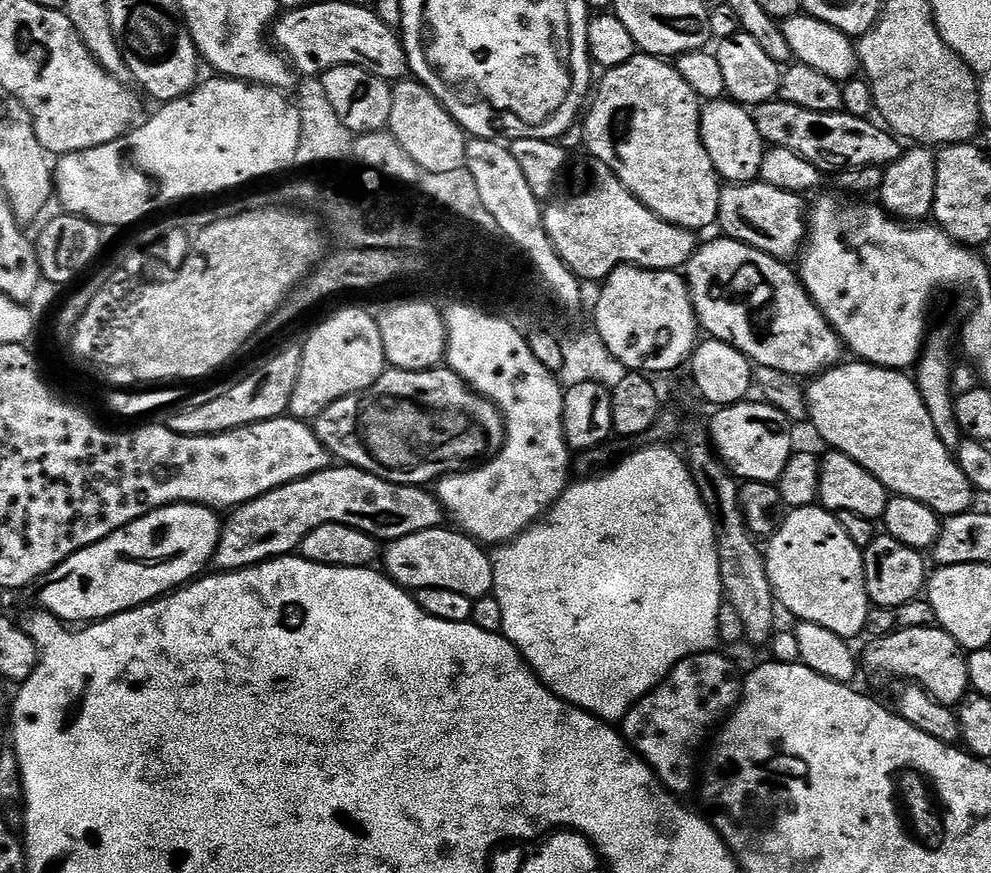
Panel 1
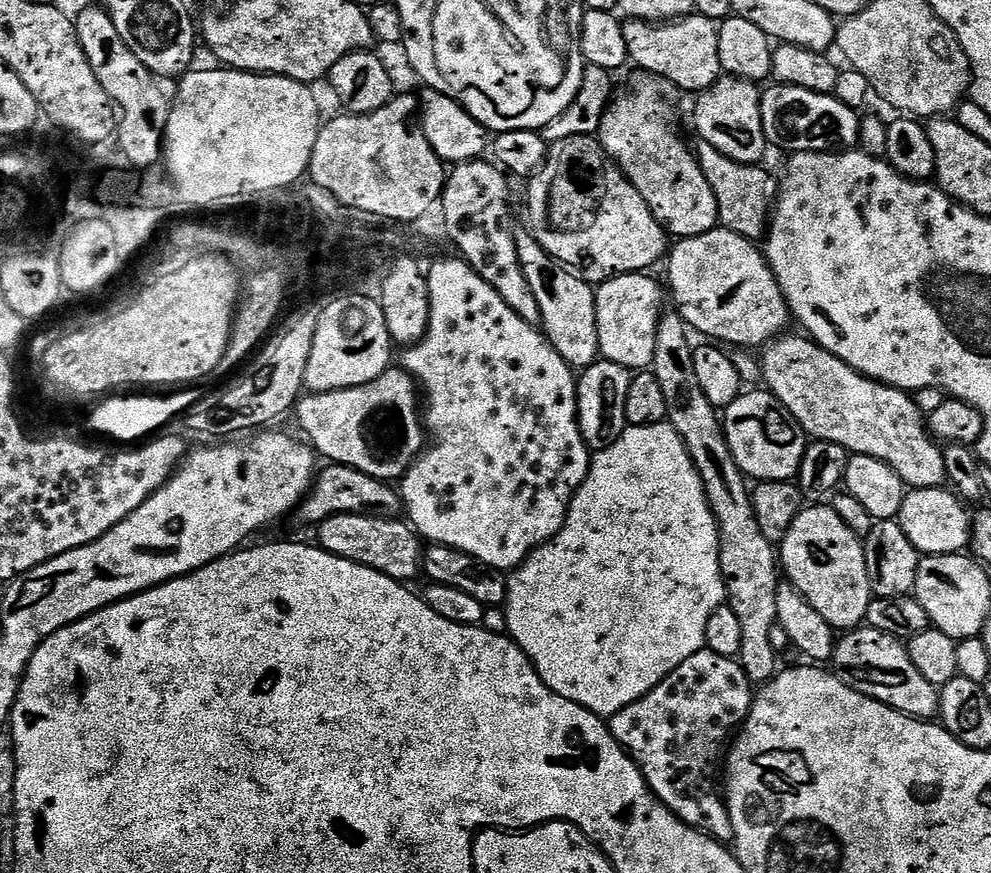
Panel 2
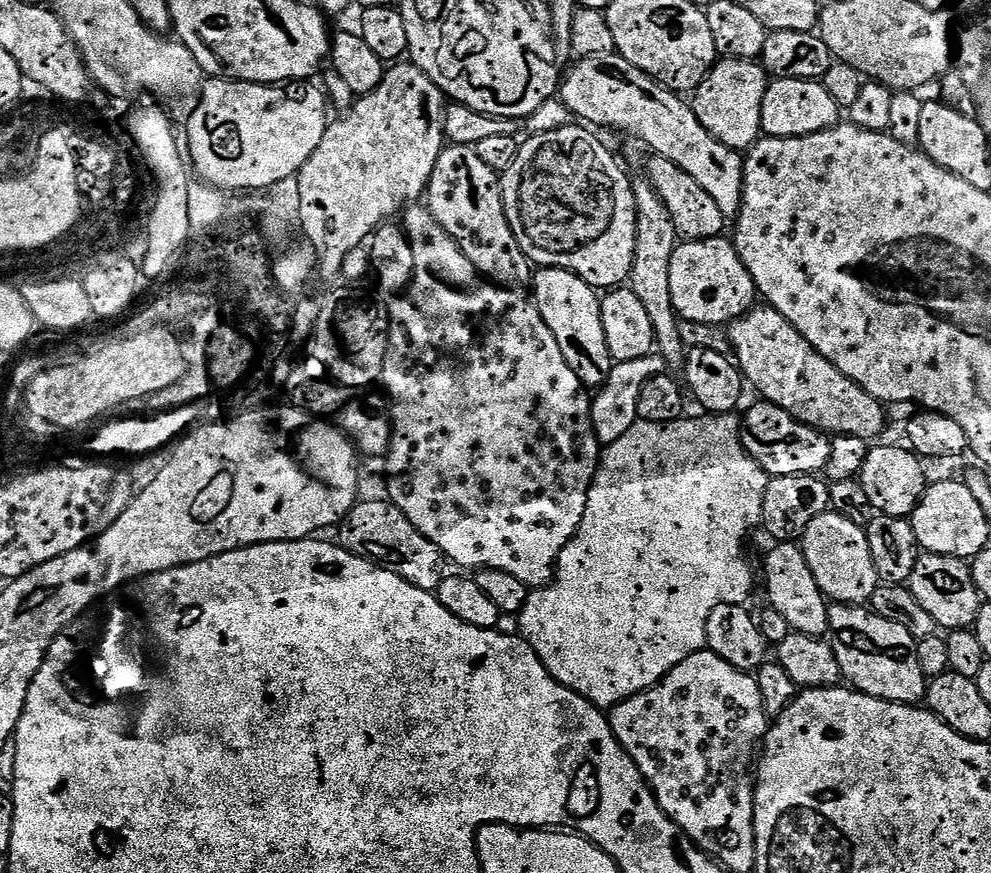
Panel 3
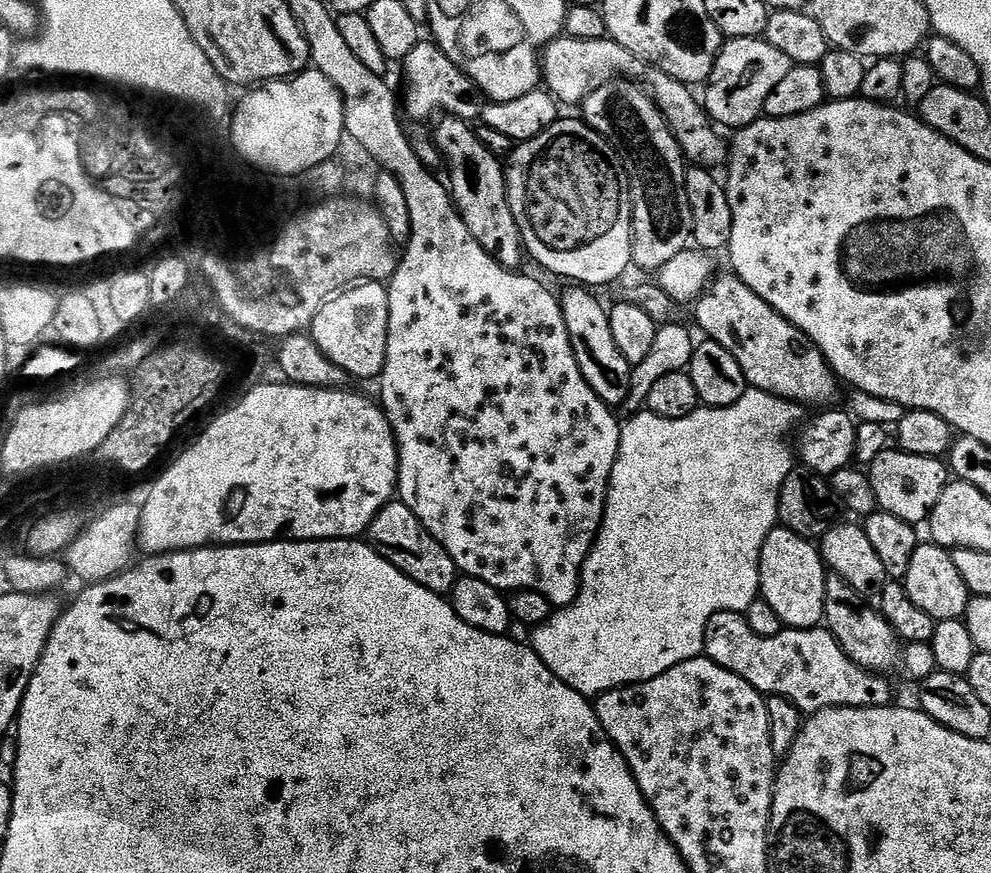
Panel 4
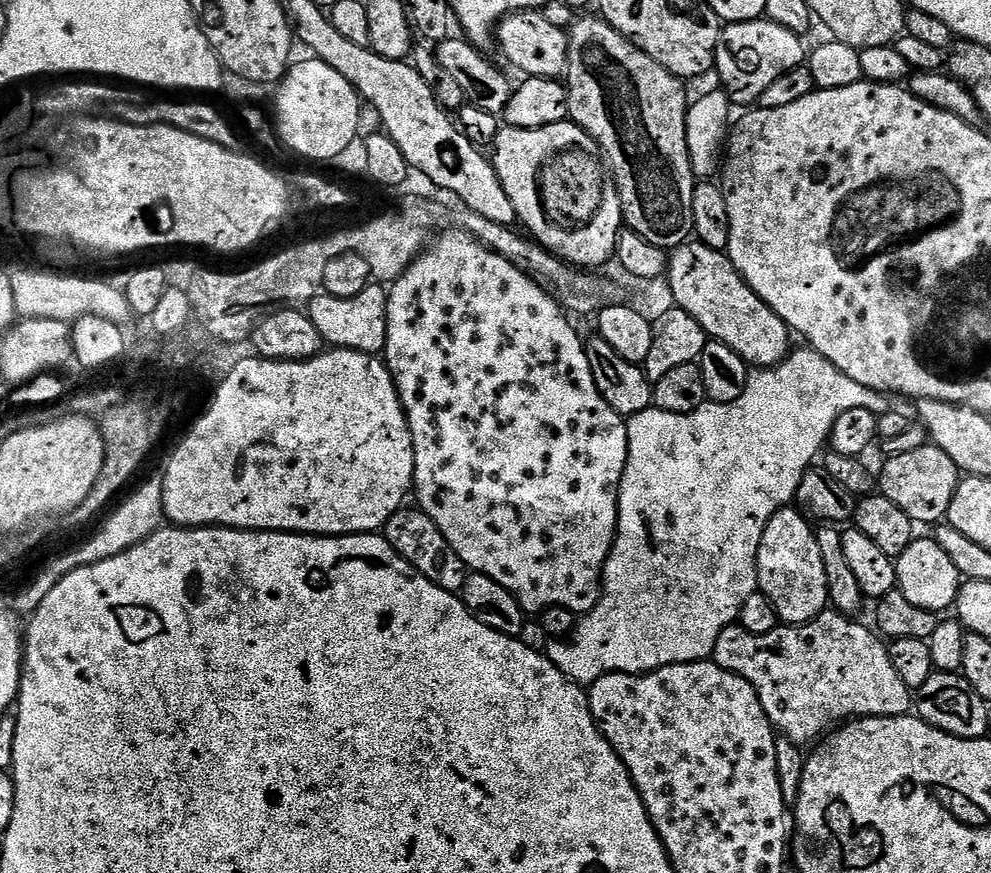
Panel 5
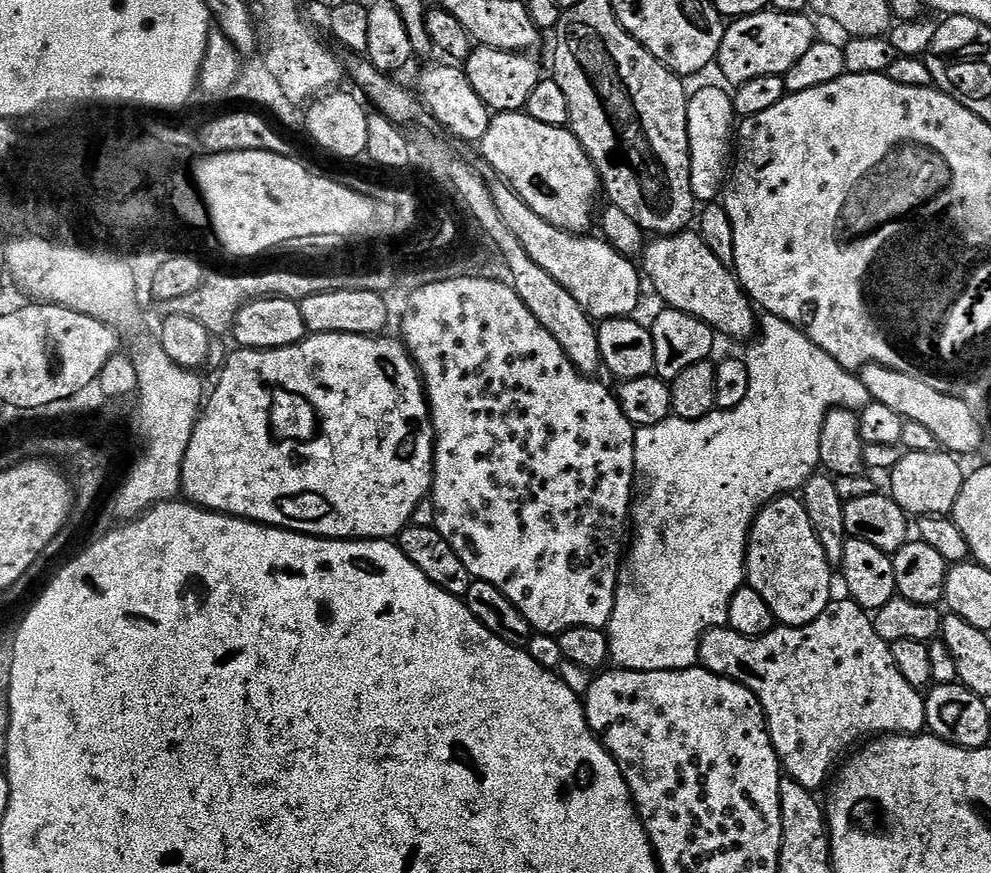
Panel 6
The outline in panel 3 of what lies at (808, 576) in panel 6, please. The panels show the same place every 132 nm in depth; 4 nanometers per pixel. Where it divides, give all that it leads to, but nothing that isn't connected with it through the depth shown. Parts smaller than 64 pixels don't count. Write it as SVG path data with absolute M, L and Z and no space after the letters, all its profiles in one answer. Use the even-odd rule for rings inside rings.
M776 542L771 546L773 548L769 550L768 557L764 560L764 588L768 591L767 603L786 618L793 633L827 637L830 604L822 594L818 582L814 582L814 574L810 574L810 566L804 557L803 547L796 542Z

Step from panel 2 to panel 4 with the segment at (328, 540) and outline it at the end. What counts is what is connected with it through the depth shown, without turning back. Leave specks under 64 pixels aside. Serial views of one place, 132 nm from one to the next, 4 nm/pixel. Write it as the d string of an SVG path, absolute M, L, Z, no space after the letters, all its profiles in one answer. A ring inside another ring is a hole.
M389 502L370 523L366 533L366 543L378 555L386 558L402 574L406 574L418 586L426 586L426 590L441 594L451 593L458 579L458 569L450 558L450 554L422 526L422 522L404 504Z

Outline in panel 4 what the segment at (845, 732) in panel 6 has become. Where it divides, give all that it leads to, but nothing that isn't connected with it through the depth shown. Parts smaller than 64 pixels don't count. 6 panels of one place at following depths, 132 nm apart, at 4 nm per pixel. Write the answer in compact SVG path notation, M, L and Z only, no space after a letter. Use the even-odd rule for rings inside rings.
M719 612L710 618L706 626L703 655L718 666L738 674L738 678L750 682L750 686L754 686L765 697L781 696L788 700L801 714L820 712L824 708L886 708L893 703L892 688L884 681L885 677L867 672L853 662L824 626L785 627L773 637L760 637L750 628L741 613Z

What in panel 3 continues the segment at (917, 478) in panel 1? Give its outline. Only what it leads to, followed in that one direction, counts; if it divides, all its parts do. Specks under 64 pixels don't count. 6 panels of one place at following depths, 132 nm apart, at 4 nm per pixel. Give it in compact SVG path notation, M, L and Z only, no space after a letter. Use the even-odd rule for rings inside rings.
M767 306L753 307L752 311L733 320L727 331L732 340L734 359L745 381L751 387L753 384L767 403L778 405L794 419L827 434L857 436L872 442L883 430L885 405L822 358L822 354L818 354L818 350L794 330L792 323L778 314L778 310Z

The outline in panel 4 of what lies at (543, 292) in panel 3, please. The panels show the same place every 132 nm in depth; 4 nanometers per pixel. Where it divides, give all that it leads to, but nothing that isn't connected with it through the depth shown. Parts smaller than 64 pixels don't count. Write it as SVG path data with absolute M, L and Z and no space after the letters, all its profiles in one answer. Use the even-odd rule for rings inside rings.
M582 286L569 287L569 292L559 297L560 313L566 324L566 334L574 352L574 358L582 370L582 378L594 390L603 404L617 406L630 396L633 365L614 346L614 334L610 334L609 309L595 300L593 293Z

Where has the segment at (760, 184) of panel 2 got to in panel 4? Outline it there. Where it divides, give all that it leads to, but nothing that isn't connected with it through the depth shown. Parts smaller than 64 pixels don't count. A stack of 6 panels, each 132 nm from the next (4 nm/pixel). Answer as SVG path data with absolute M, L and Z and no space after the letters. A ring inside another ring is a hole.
M561 34L547 41L544 52L539 53L540 75L542 84L547 91L556 97L561 105L576 104L584 99L592 88L596 76L612 76L615 72L629 72L632 76L644 76L643 83L661 115L676 144L681 150L683 159L696 166L709 170L715 169L715 164L723 165L726 160L726 144L720 141L721 133L717 131L701 101L692 97L693 89L689 85L670 78L664 72L649 68L644 61L639 60L630 50L626 50L618 42L610 38L603 40L583 40L567 34Z

